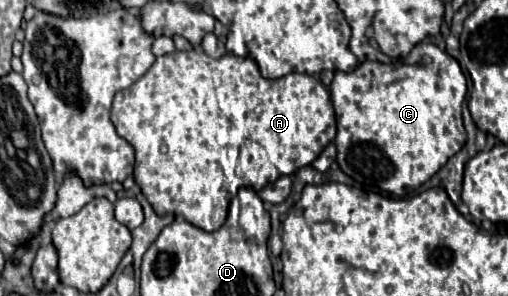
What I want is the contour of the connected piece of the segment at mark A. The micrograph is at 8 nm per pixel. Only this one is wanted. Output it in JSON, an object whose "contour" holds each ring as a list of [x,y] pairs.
{"contour":[[[191,49],[191,51],[175,51],[169,55],[161,55],[155,59],[155,63],[151,65],[151,69],[137,79],[129,89],[119,91],[113,99],[113,111],[111,111],[111,119],[115,123],[117,133],[127,139],[137,155],[135,161],[135,181],[141,187],[143,195],[147,197],[147,201],[153,205],[157,215],[167,215],[167,213],[179,213],[183,215],[189,223],[193,223],[195,227],[203,229],[203,231],[217,231],[227,217],[227,207],[231,199],[238,193],[242,187],[249,187],[255,191],[261,191],[265,185],[277,181],[277,177],[283,175],[293,175],[295,171],[299,171],[305,165],[311,165],[317,159],[317,153],[321,153],[321,149],[325,149],[325,145],[329,145],[329,141],[335,139],[335,113],[331,107],[331,99],[329,99],[329,91],[325,89],[325,85],[311,77],[311,75],[301,75],[301,73],[289,73],[281,79],[265,79],[259,73],[257,63],[251,57],[237,57],[237,55],[223,55],[219,59],[213,59],[209,55],[205,55],[199,49]]]}

